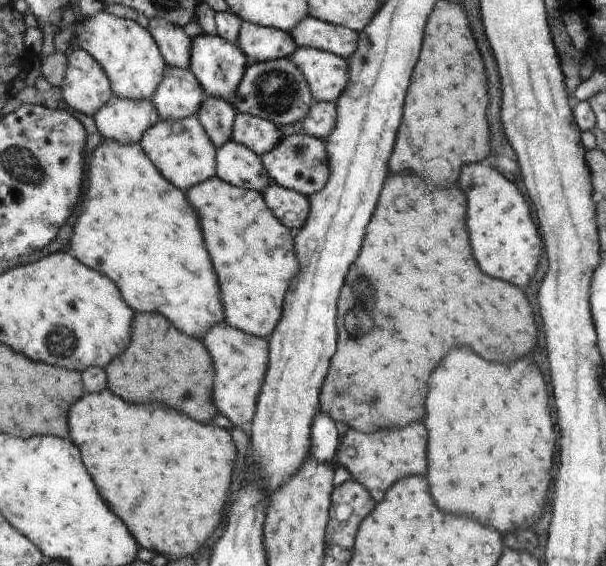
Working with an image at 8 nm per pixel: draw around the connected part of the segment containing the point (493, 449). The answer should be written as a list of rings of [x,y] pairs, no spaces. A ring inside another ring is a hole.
[[[467,346],[453,350],[443,360],[443,366],[439,366],[435,374],[431,374],[431,398],[427,398],[425,422],[427,422],[427,430],[431,430],[431,470],[427,470],[427,478],[431,478],[431,494],[435,494],[435,502],[439,502],[443,510],[455,516],[479,518],[479,522],[491,522],[491,526],[499,526],[499,532],[515,532],[521,528],[529,528],[537,522],[539,514],[547,504],[547,490],[551,484],[551,468],[553,468],[553,456],[555,456],[555,426],[551,418],[547,384],[531,358],[521,358],[513,364],[495,364],[495,362],[485,362]]]

